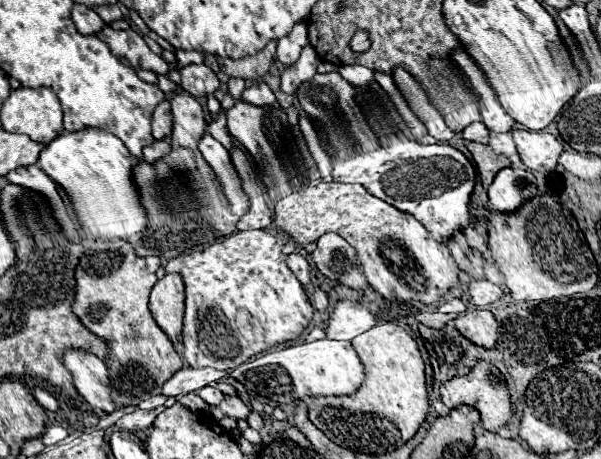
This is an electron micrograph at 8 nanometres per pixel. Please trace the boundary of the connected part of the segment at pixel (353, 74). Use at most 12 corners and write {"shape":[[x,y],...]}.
{"shape":[[339,66],[337,72],[353,86],[373,82],[365,66]]}

